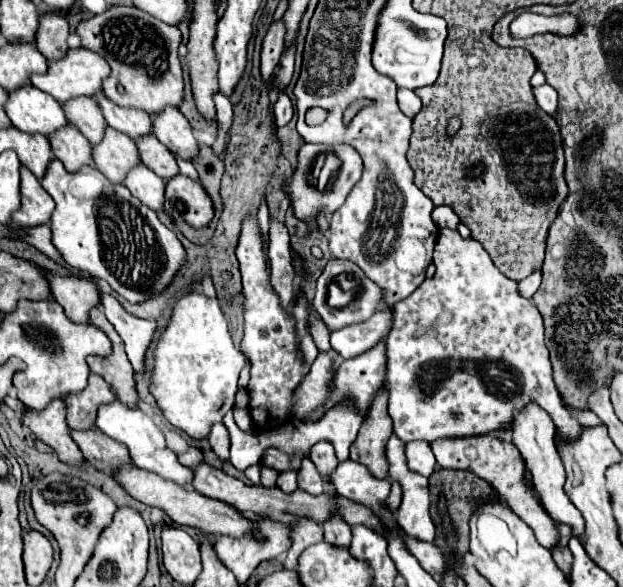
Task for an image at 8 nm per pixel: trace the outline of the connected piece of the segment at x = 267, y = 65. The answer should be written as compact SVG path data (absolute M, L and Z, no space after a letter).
M281 20L273 22L269 26L269 32L263 40L263 50L261 50L261 78L263 78L263 82L267 82L279 66L279 58L283 52L283 40L285 40L285 28L281 26Z

